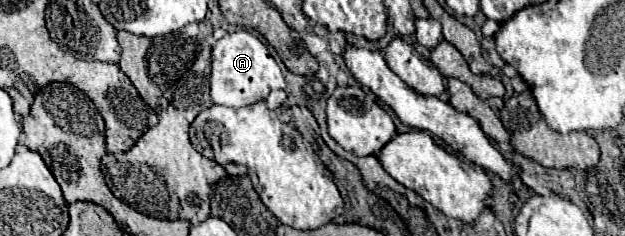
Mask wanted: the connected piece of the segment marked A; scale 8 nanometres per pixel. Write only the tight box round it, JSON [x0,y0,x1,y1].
[210,29,285,107]

